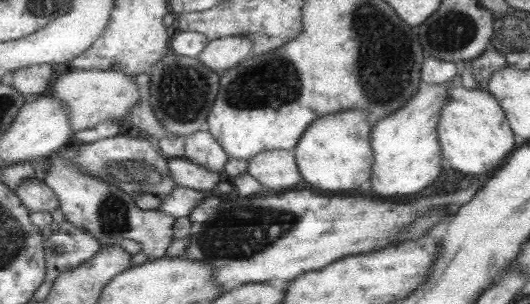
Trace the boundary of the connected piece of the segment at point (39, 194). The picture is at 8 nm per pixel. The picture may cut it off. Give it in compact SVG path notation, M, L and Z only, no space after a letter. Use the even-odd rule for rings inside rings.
M27 178L20 185L17 194L32 211L53 212L62 207L58 193L42 179Z

